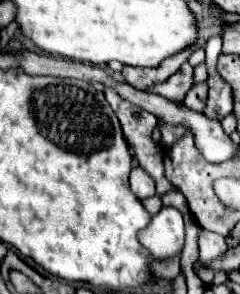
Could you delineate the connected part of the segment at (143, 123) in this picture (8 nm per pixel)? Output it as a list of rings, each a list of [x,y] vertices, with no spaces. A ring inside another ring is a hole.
[[[106,88],[104,94],[122,124],[124,138],[130,144],[136,162],[156,180],[156,192],[160,196],[166,194],[174,186],[164,176],[164,150],[152,140],[152,132],[158,124],[158,118],[154,114],[144,112],[140,106],[124,102],[112,88]]]

